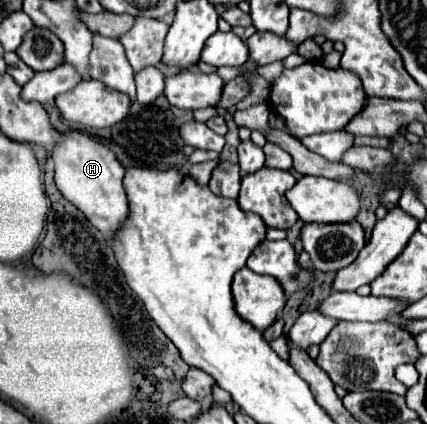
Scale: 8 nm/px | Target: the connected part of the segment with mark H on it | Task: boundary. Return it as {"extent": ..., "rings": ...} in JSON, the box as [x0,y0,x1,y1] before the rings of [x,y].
{"extent":[51,130,131,242],"rings":[[[73,130],[63,136],[63,142],[59,148],[55,148],[55,156],[51,158],[55,162],[55,184],[59,192],[69,202],[73,202],[87,216],[87,220],[91,220],[91,224],[111,242],[131,212],[123,186],[125,168],[119,164],[115,154],[107,146],[91,140],[85,132]]]}

